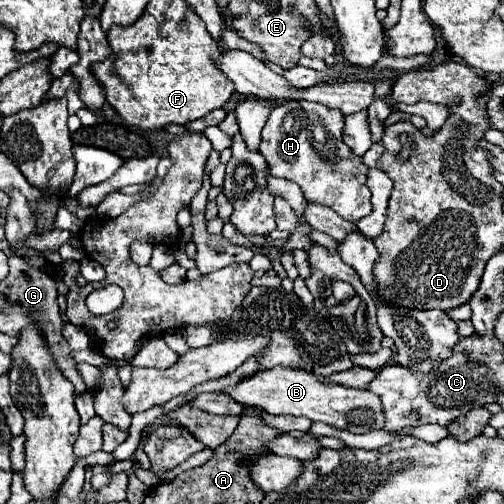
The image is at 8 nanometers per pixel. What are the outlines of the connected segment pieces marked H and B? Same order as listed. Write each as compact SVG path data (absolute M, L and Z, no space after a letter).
M285 102L271 110L261 132L259 150L271 166L271 176L291 180L301 186L305 198L333 208L345 220L357 222L371 212L371 192L367 188L369 166L343 142L343 114L315 102Z
M275 366L271 370L259 370L255 376L243 380L241 384L223 390L231 394L239 404L253 404L267 414L283 416L305 416L313 422L325 422L333 428L347 430L353 434L365 434L369 430L381 430L385 426L385 414L381 410L381 398L365 388L349 388L343 384L331 384L319 380L315 374L305 370L293 370Z

